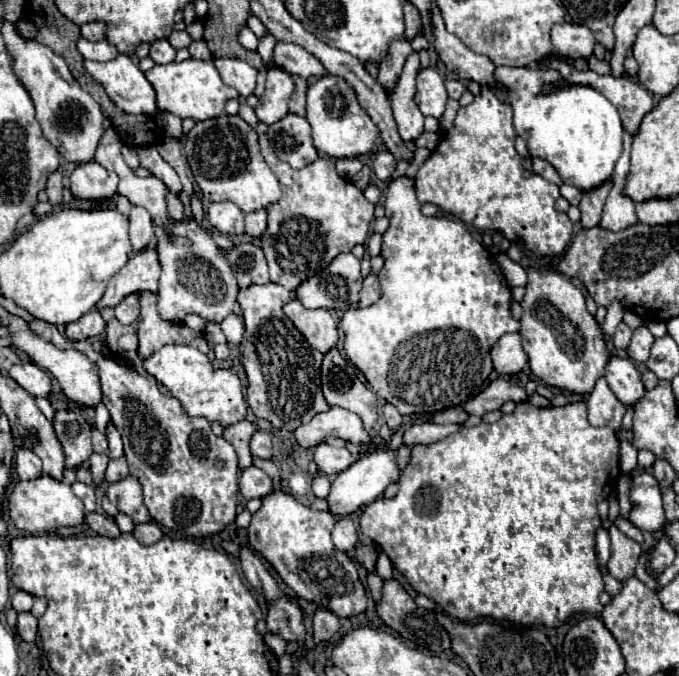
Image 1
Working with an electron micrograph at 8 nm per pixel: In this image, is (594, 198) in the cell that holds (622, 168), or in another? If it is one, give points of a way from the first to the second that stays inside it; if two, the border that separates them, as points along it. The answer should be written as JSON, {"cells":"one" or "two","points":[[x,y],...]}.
{"cells":"two","points":[[599,224],[601,222],[605,201],[607,200],[607,197],[609,196],[609,193],[612,189],[612,178]]}

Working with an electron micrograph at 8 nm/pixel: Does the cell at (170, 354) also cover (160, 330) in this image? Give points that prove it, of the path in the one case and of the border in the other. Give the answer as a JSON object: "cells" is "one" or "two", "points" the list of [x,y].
{"cells":"two","points":[[144,360],[168,344],[192,345],[203,353],[211,353]]}

